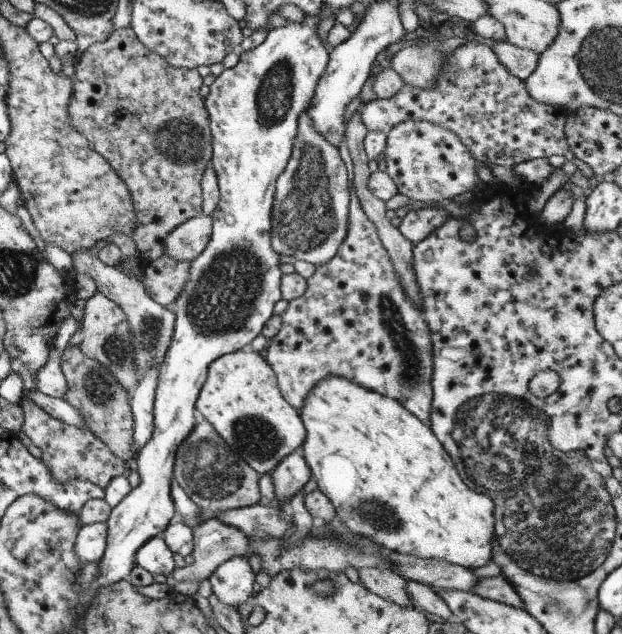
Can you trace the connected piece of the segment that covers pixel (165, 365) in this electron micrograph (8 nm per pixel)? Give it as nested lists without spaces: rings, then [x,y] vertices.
[[[318,16],[305,17],[303,23],[290,22],[286,26],[269,29],[261,44],[252,50],[238,50],[235,66],[223,69],[203,98],[212,136],[212,157],[209,164],[215,171],[218,186],[217,206],[210,214],[212,231],[201,254],[190,261],[187,280],[170,307],[174,314],[174,325],[163,362],[158,366],[152,404],[153,432],[149,442],[142,449],[136,450],[136,458],[131,466],[135,469],[139,482],[111,509],[105,522],[106,547],[98,562],[100,573],[94,584],[85,586],[81,593],[84,612],[97,589],[128,579],[131,568],[136,565],[135,551],[147,539],[161,535],[169,524],[175,511],[169,495],[175,451],[196,425],[194,402],[205,382],[208,364],[249,344],[272,315],[273,304],[281,299],[280,278],[283,272],[280,269],[279,255],[270,243],[271,209],[275,180],[283,172],[292,151],[292,140],[298,129],[297,117],[308,109],[315,85],[328,61],[328,54],[315,34],[317,20]]]

